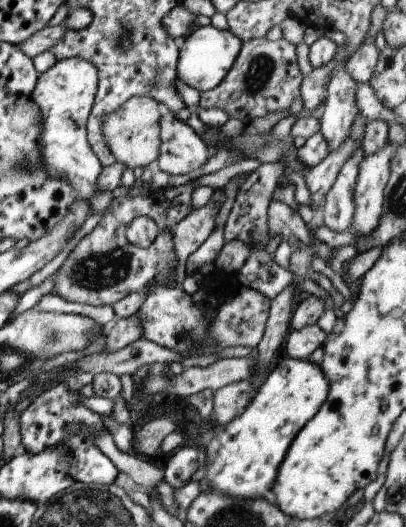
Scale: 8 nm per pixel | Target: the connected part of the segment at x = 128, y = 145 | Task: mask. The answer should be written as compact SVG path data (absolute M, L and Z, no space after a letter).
M134 96L126 100L119 110L107 114L101 130L115 160L132 169L136 166L154 165L161 146L159 120L161 120L161 112L159 112L158 102L146 96Z

